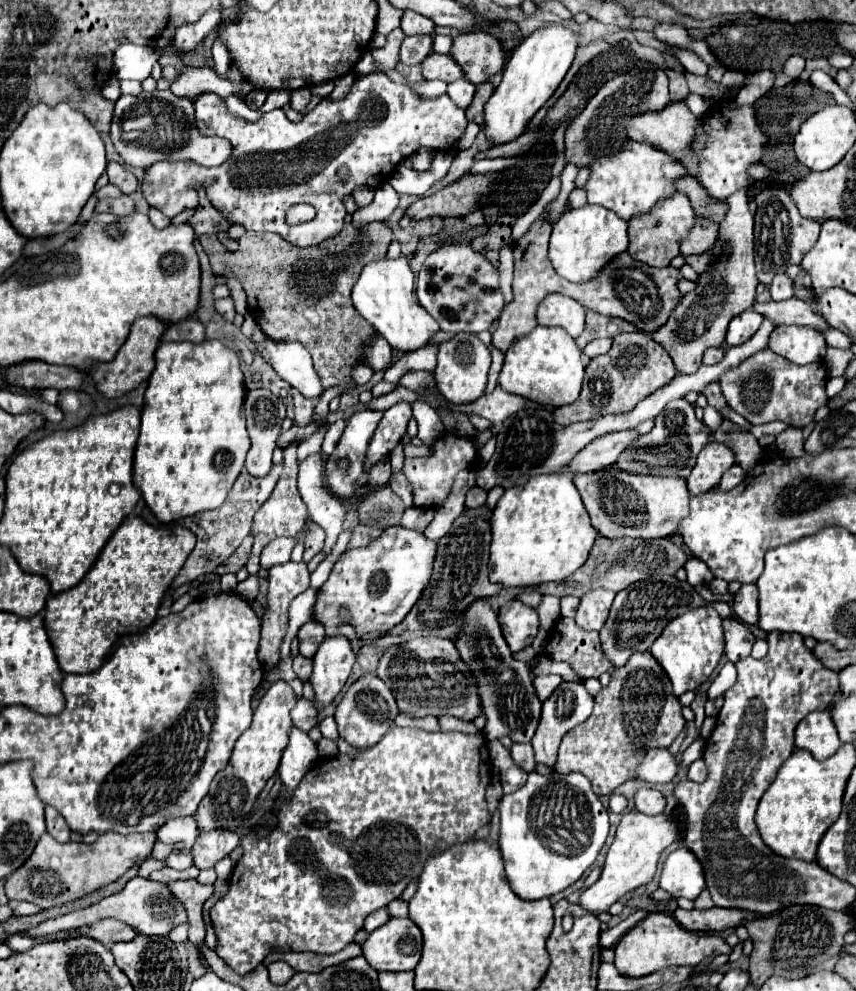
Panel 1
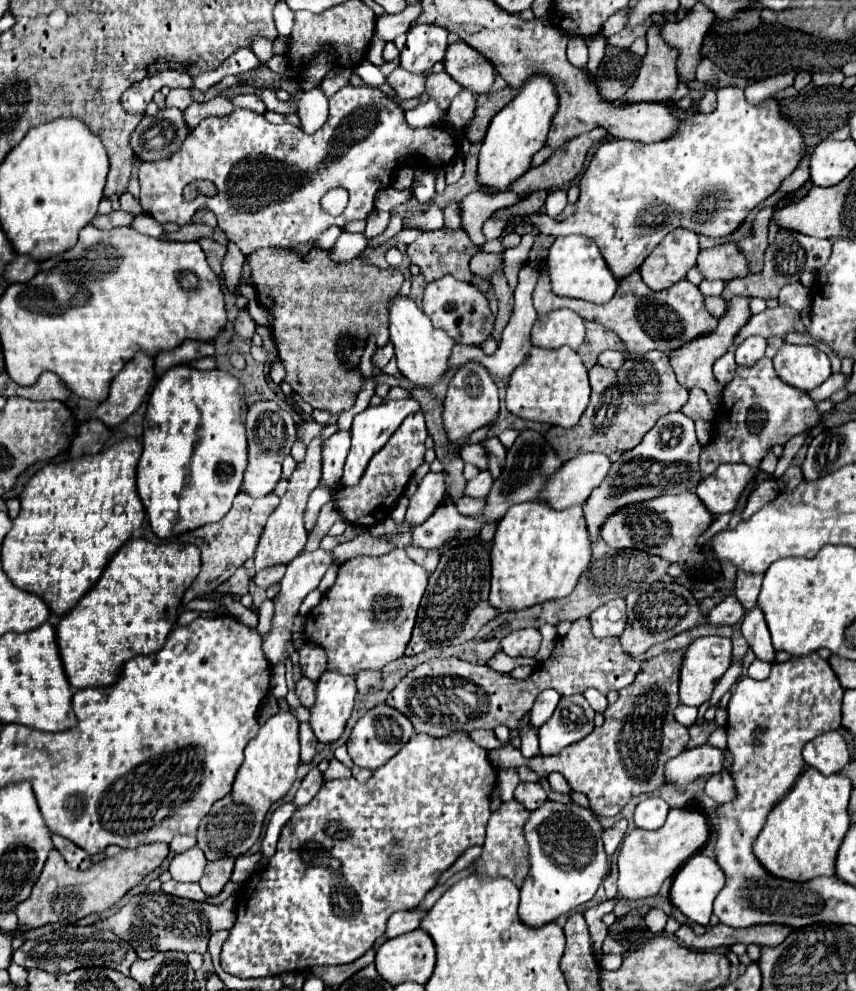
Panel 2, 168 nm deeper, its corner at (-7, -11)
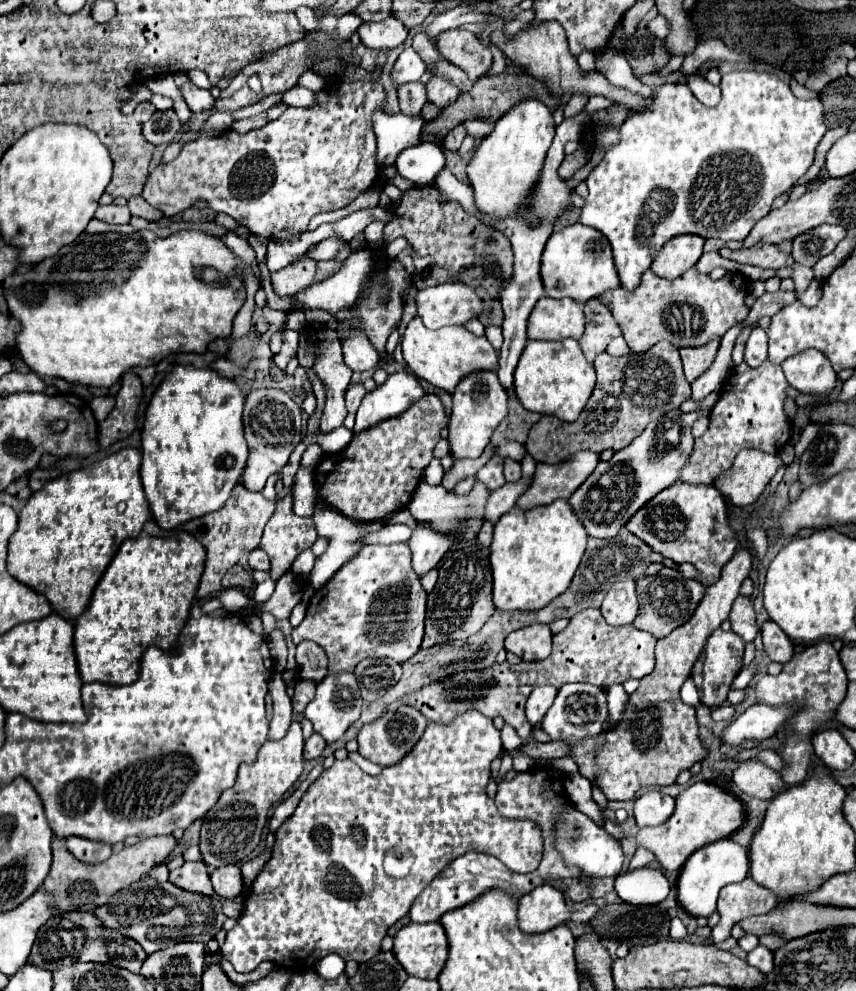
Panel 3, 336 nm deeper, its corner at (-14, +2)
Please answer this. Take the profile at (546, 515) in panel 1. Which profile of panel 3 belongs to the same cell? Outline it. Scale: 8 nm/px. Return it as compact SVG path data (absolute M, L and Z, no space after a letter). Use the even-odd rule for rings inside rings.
M556 500L548 506L536 506L530 510L512 508L508 510L496 524L494 524L494 538L490 546L490 566L494 578L494 606L500 610L540 610L548 602L562 594L572 578L574 572L586 552L588 532L580 524L578 516L574 514L568 500Z

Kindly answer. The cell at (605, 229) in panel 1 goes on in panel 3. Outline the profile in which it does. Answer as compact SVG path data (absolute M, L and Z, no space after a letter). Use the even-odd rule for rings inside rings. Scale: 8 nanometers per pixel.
M582 224L566 226L548 238L544 254L542 254L542 272L540 274L544 276L546 296L550 296L550 298L570 296L576 302L586 302L590 298L604 294L610 288L620 286L620 278L614 268L610 242L596 228L582 226Z

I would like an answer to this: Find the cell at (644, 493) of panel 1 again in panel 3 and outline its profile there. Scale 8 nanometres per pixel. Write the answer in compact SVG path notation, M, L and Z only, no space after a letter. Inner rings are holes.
M676 482L646 502L628 522L626 530L648 542L654 552L676 564L690 562L698 570L698 582L704 586L720 578L724 564L736 552L736 538L726 518L724 496L712 484L686 484Z

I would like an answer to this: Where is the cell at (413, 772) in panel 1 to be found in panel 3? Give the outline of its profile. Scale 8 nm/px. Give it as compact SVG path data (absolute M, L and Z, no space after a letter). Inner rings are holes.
M472 710L472 712L464 712L462 716L458 716L452 724L428 724L422 738L418 740L418 744L412 748L412 752L408 752L400 762L386 766L378 776L368 776L366 772L362 772L350 758L346 760L336 760L332 764L332 768L328 768L326 772L322 772L322 776L306 790L306 794L302 796L296 812L278 828L276 832L276 844L272 850L272 858L266 862L266 866L262 868L262 872L258 874L258 878L252 884L252 892L246 898L246 906L244 906L244 916L238 918L238 924L226 934L226 942L222 944L220 952L222 956L236 968L236 972L252 972L260 962L270 960L290 972L300 972L300 970L312 970L314 964L328 956L328 954L338 954L342 960L356 960L356 962L366 962L372 956L376 956L380 952L380 942L386 936L386 930L400 920L402 916L408 914L410 904L414 902L414 898L448 866L450 860L470 852L470 850L478 850L478 852L488 852L492 856L498 856L498 860L502 860L510 870L526 874L538 868L540 858L542 858L542 836L540 836L540 828L530 822L530 820L506 820L498 816L498 810L494 806L494 800L488 798L486 794L486 786L490 780L490 764L494 758L498 758L502 754L502 744L500 744L500 732L494 728L492 720L482 716L480 712ZM392 850L408 850L408 854L414 858L412 866L408 868L406 876L394 876L384 868L384 858L386 852Z

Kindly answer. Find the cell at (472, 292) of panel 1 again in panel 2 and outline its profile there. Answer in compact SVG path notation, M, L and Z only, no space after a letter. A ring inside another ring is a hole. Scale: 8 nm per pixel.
M445 275L437 281L431 281L423 293L423 313L431 319L437 329L443 329L457 343L475 343L481 345L493 331L495 315L489 311L487 297L471 283L457 281L451 275Z

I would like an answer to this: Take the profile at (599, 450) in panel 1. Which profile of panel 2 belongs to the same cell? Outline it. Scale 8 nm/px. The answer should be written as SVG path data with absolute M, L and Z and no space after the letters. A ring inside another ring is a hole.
M583 453L569 459L545 485L539 501L549 503L553 509L561 511L573 505L581 505L589 493L605 479L611 461L603 453Z

